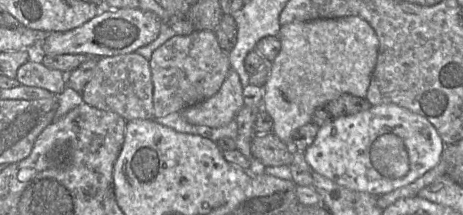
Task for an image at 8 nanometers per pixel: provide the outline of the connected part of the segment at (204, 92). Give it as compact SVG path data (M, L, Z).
M209 30L173 36L153 52L149 63L153 82L153 118L181 112L213 96L231 69L228 53L219 46L215 32Z

